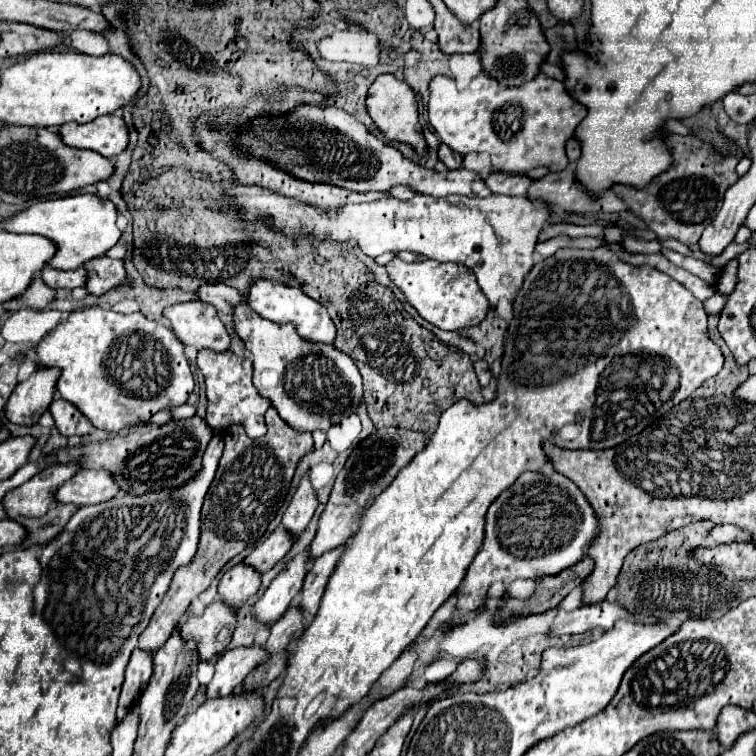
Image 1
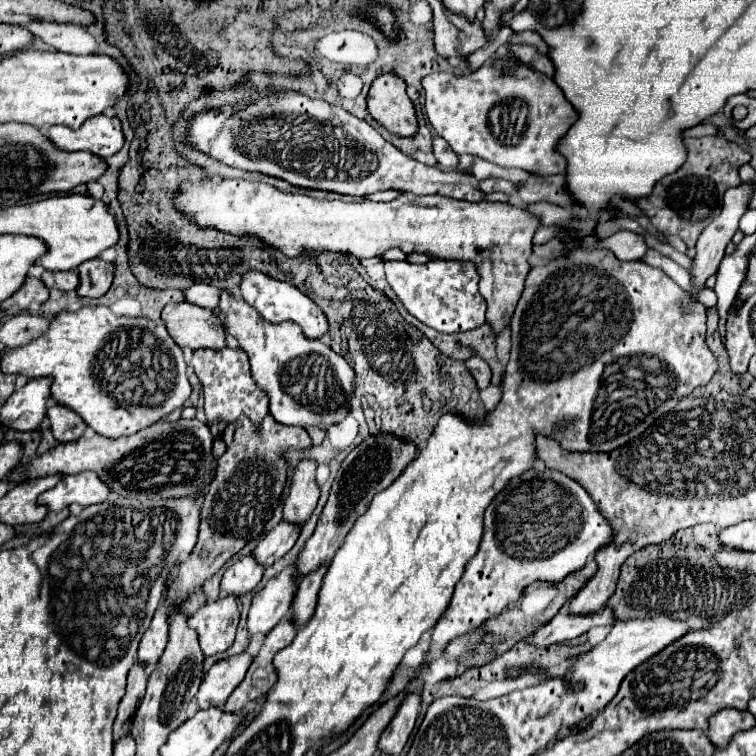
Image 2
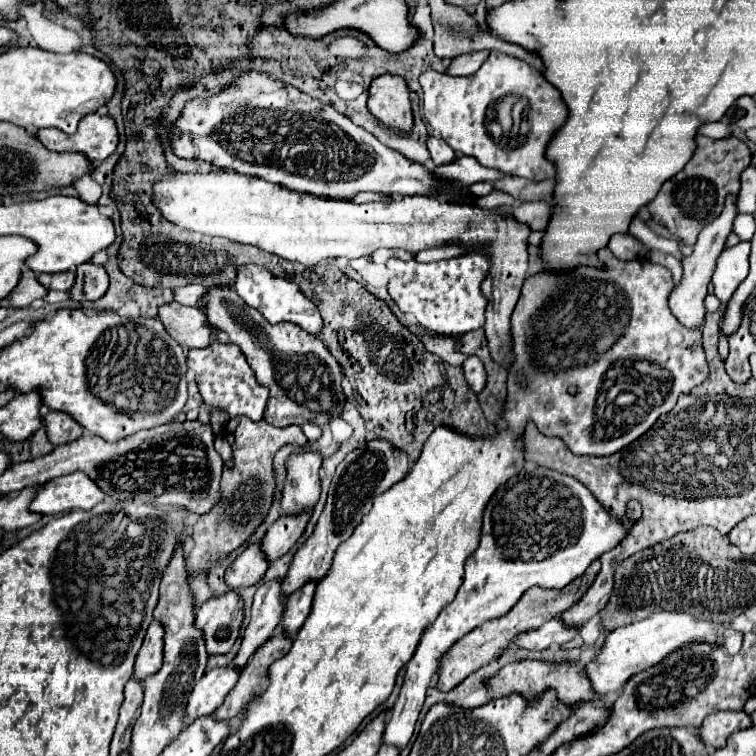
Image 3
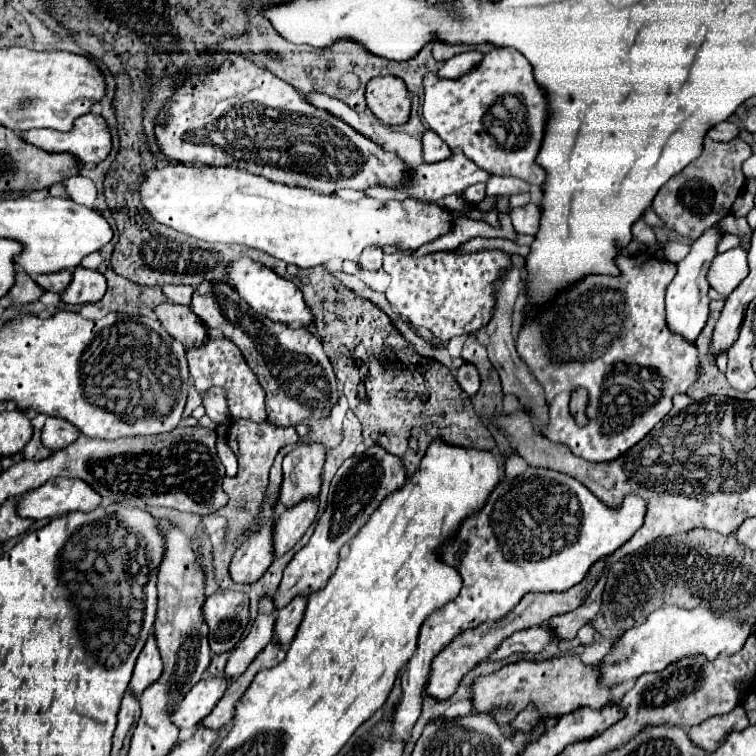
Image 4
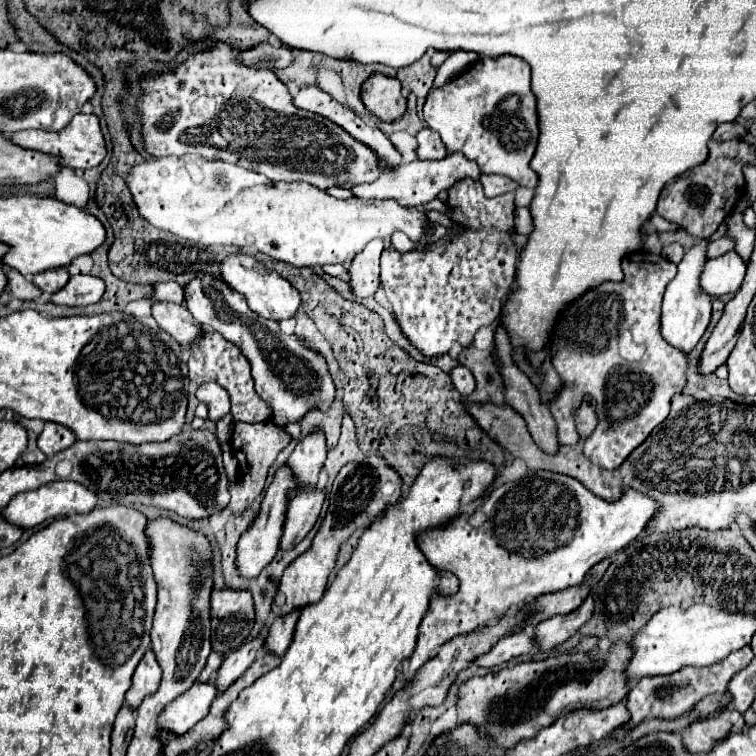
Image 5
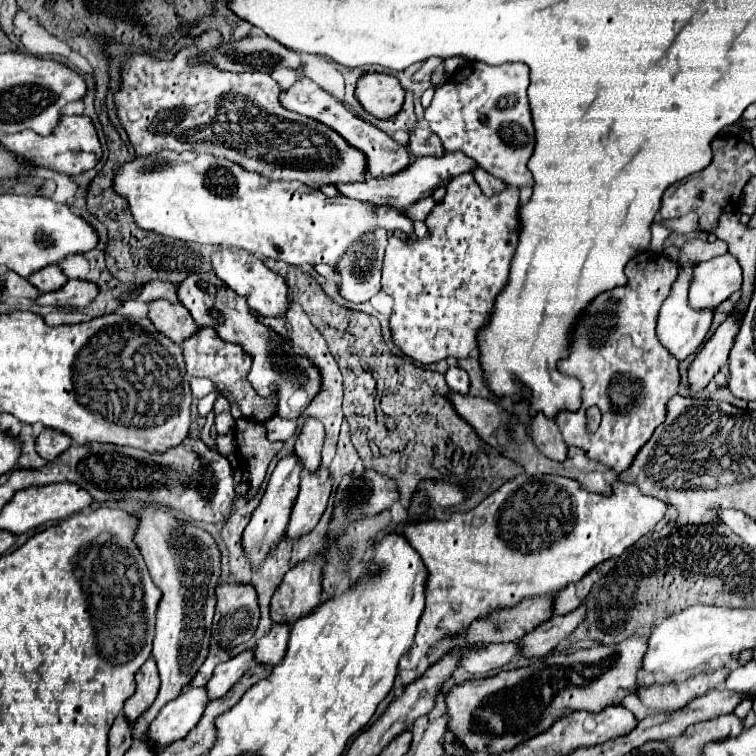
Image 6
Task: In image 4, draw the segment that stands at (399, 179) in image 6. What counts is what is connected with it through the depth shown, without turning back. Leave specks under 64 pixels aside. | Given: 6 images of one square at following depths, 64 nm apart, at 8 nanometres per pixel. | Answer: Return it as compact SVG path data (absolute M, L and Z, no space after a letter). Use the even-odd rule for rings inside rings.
M454 154L448 160L442 162L434 162L434 164L416 164L416 166L408 166L408 178L402 186L384 186L384 184L374 184L370 188L364 188L364 194L368 194L370 198L376 200L406 200L406 198L416 198L416 200L424 200L424 202L434 202L442 200L448 194L462 194L462 190L466 190L472 184L478 182L486 182L490 174L486 174L482 168L478 168L476 164L472 164L472 160L468 160L464 154Z

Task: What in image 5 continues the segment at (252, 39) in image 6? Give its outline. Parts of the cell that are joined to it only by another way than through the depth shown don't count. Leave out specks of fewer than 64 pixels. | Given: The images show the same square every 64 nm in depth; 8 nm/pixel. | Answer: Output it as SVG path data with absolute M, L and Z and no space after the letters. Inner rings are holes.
M270 36L268 40L248 48L248 50L236 50L236 58L240 64L246 64L250 68L286 68L294 62L292 50L278 42L274 36Z

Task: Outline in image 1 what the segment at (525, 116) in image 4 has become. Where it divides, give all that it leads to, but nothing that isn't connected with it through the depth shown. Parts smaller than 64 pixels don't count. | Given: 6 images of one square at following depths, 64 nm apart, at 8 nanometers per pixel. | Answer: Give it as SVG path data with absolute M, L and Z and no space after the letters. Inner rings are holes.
M484 70L476 76L476 78L472 78L472 82L464 88L464 90L458 90L456 88L456 82L452 80L452 78L448 78L448 76L434 76L432 80L430 80L430 100L428 100L428 120L430 120L430 124L434 126L434 130L436 130L436 134L440 136L440 140L444 142L444 144L448 144L454 152L458 152L458 154L468 154L468 152L486 152L486 154L490 154L490 160L492 160L492 166L496 166L496 168L508 168L508 170L530 170L530 168L538 168L538 166L546 166L550 172L560 172L560 170L564 170L564 168L568 168L568 158L566 158L566 150L564 150L564 146L566 146L566 140L572 136L572 132L576 130L576 124L580 124L580 120L586 116L586 108L582 106L582 104L576 104L576 100L572 100L572 96L568 96L568 92L566 92L566 88L564 88L564 84L562 82L558 82L558 80L554 80L554 78L548 78L546 74L536 74L536 78L534 80L530 80L530 82L524 82L522 86L500 86L494 78L490 78Z

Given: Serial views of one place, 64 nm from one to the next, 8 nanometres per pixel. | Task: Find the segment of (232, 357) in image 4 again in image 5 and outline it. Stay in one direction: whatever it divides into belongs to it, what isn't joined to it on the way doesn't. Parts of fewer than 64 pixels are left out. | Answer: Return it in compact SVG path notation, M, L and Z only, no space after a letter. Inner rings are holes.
M204 332L198 342L190 344L188 350L188 370L190 370L190 382L202 384L202 382L218 382L222 388L228 390L232 400L232 416L234 420L242 422L268 422L272 416L270 406L256 396L252 378L250 378L250 364L246 356L236 348L232 342L224 340L218 332Z

